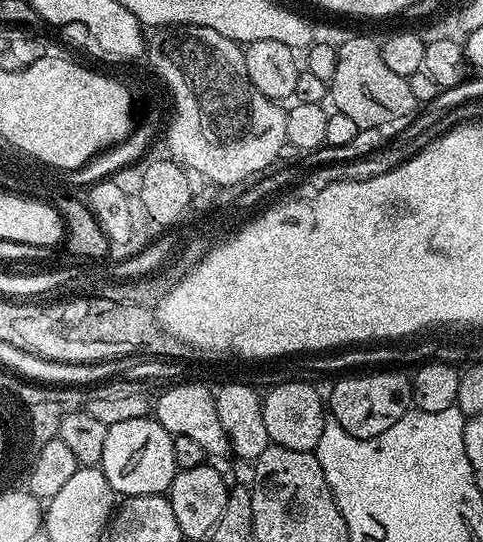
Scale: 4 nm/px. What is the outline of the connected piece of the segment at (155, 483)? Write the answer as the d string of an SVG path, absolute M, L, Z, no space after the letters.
M150 415L124 419L124 423L112 423L106 430L100 468L115 494L123 498L165 494L178 469L174 458L174 437Z

